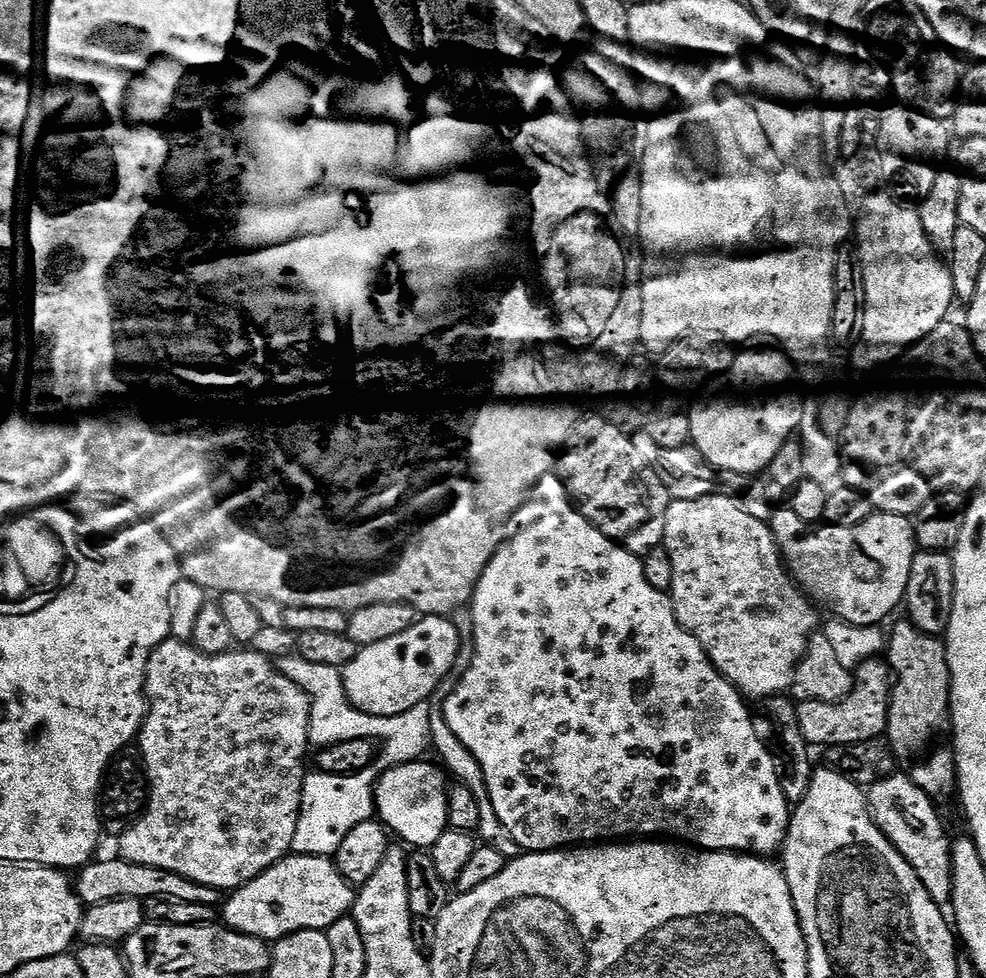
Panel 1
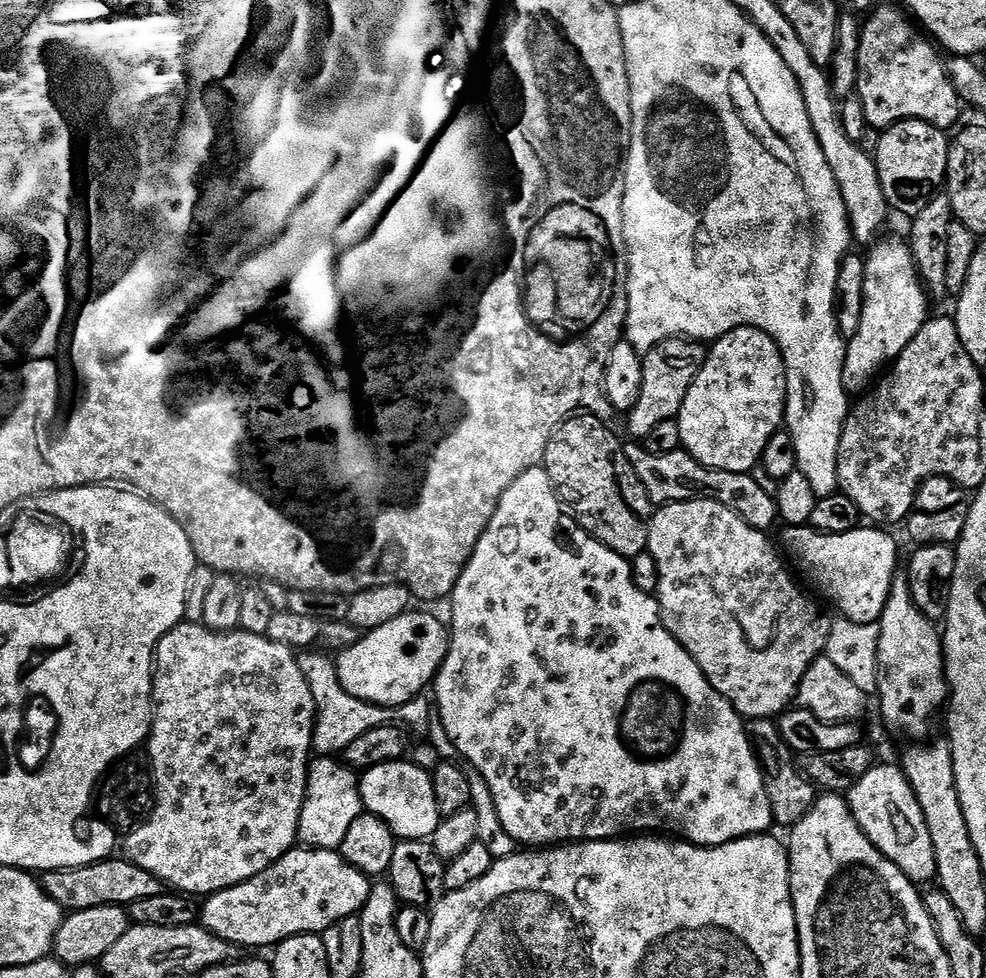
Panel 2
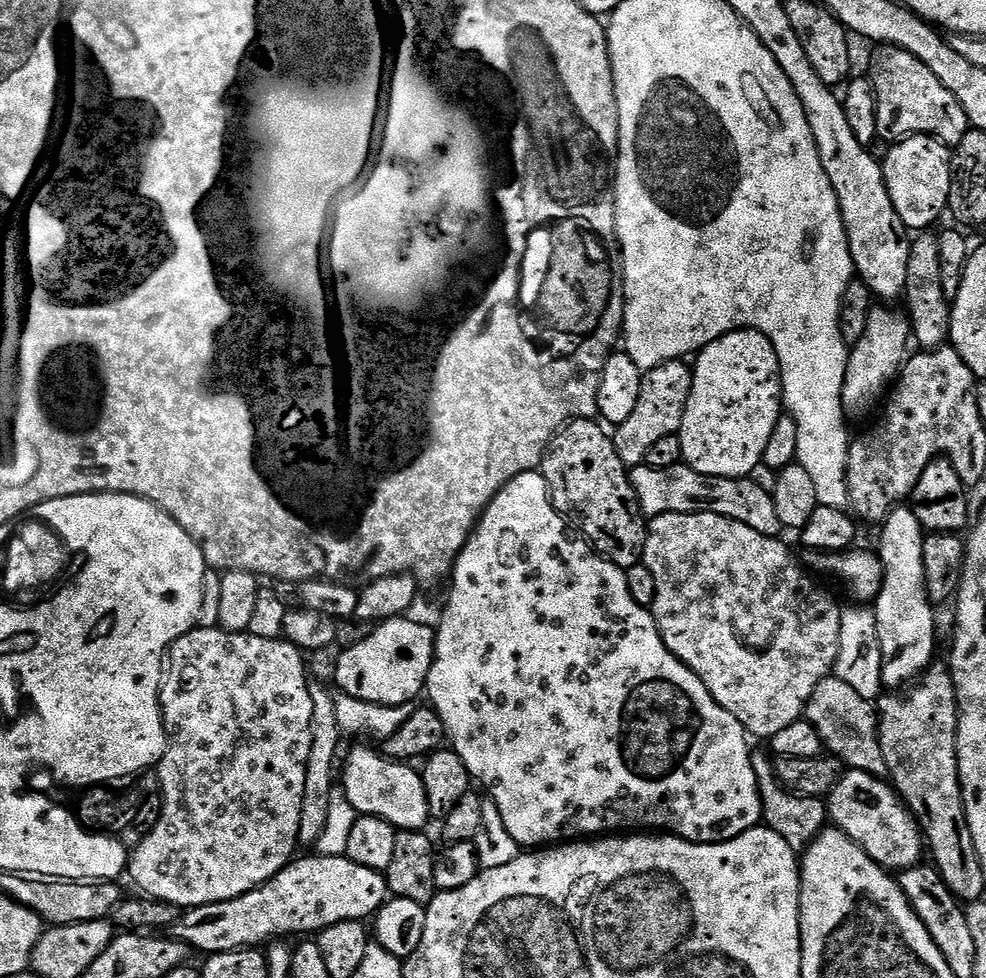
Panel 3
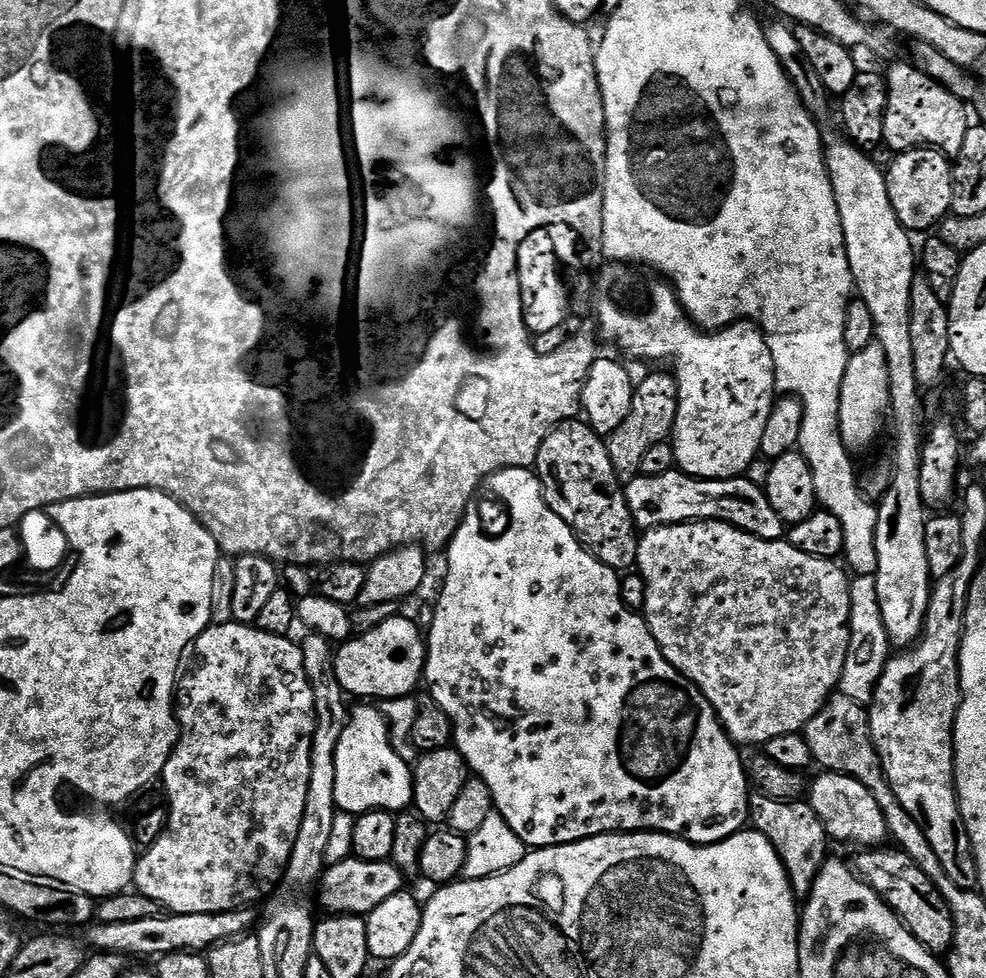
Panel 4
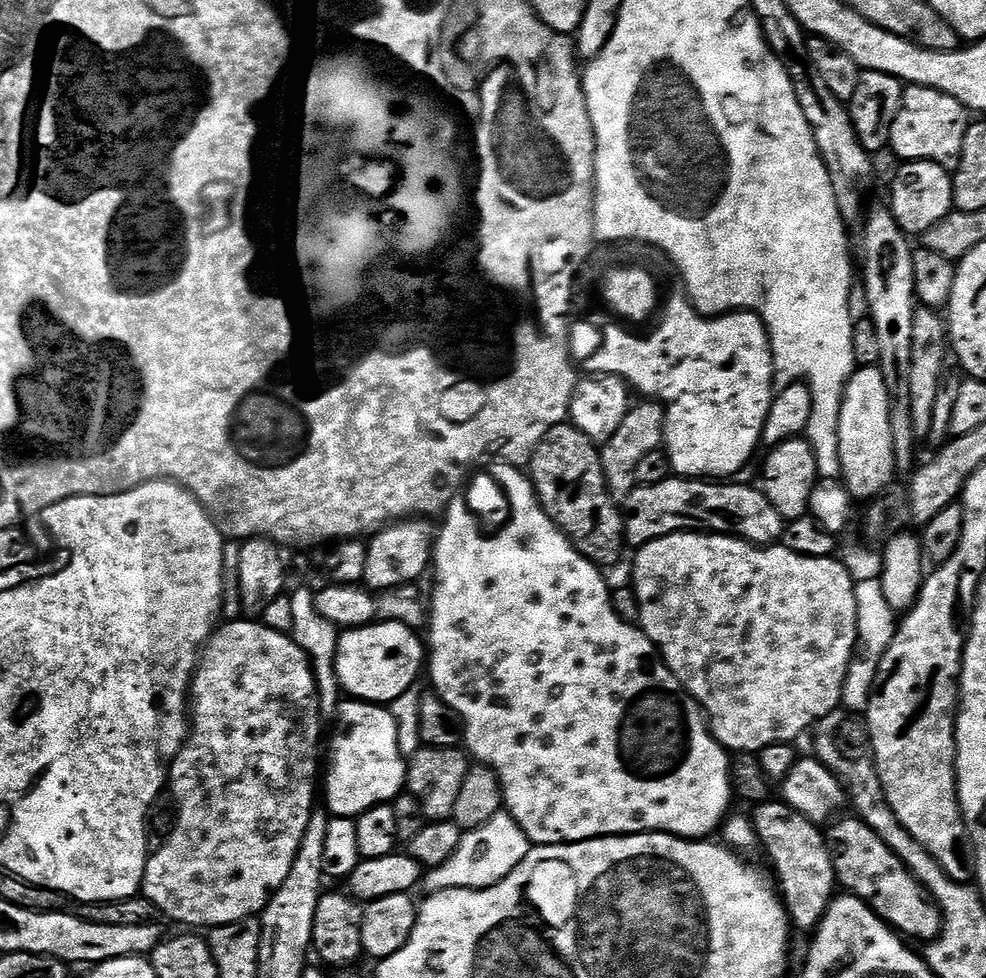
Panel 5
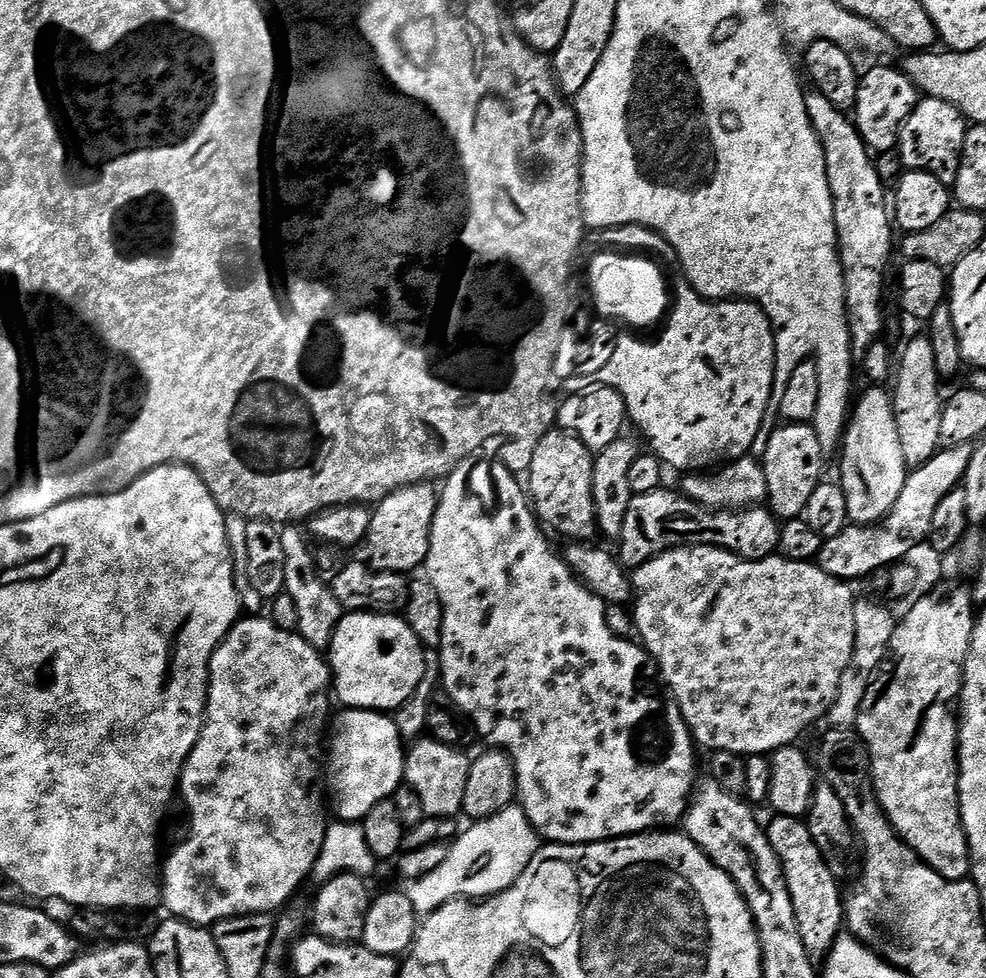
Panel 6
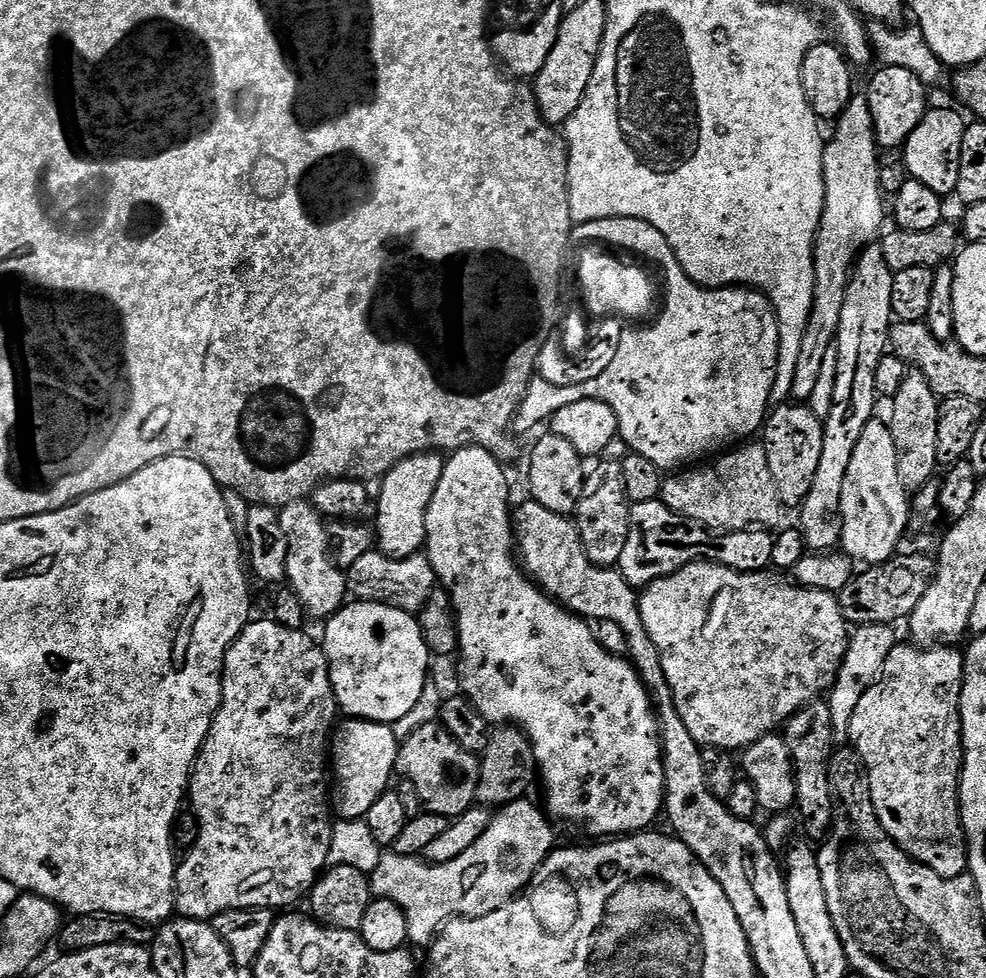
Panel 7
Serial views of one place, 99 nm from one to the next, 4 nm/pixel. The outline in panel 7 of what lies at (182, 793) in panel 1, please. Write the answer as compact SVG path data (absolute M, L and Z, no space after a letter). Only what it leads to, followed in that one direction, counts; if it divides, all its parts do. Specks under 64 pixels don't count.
M271 618L253 619L226 650L222 702L210 726L210 734L198 754L195 766L192 767L192 778L187 790L190 804L192 800L192 808L200 819L200 833L196 836L196 845L189 850L185 860L183 857L179 861L176 869L176 912L185 920L210 922L223 912L247 908L291 909L303 896L305 899L311 893L316 881L329 867L328 855L334 823L334 808L330 803L330 737L338 720L338 705L323 647L317 641L315 644L306 633L304 630L290 630Z

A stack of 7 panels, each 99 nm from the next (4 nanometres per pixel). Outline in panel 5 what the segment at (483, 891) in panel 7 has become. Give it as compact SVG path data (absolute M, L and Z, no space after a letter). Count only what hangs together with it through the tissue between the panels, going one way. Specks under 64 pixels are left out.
M502 810L486 826L476 828L472 832L464 832L460 837L458 850L454 852L447 863L438 868L433 868L423 877L423 887L428 887L429 893L450 890L451 888L489 888L502 882L517 868L528 856L530 841L526 834Z

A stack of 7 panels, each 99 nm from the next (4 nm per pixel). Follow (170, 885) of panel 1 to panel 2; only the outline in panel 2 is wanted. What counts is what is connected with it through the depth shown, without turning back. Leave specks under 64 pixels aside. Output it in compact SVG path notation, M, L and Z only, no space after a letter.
M109 858L103 864L92 864L89 868L47 873L46 891L61 908L69 913L94 910L100 906L127 906L139 900L165 895L166 888L160 880L127 858L116 859Z

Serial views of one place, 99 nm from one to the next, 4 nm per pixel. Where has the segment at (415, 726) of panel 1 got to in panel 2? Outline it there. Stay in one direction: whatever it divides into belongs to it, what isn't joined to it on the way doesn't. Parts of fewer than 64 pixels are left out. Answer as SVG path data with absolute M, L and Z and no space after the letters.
M300 660L300 669L310 686L310 694L314 694L316 703L316 732L312 736L313 749L320 752L343 753L356 740L361 740L368 732L377 726L389 723L389 709L378 708L375 705L363 704L358 698L346 694L336 673L335 663L329 660Z

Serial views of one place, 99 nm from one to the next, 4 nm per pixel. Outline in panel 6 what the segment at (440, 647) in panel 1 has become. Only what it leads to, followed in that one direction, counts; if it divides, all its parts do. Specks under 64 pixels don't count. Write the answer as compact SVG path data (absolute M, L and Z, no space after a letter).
M348 612L334 630L326 659L332 670L334 696L344 708L368 708L391 713L418 690L424 673L424 645L400 614Z

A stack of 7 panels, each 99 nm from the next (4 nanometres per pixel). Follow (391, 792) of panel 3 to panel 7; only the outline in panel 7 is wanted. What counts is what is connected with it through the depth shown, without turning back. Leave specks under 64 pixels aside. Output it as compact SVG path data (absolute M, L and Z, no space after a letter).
M355 718L339 721L330 740L330 768L334 773L330 800L339 819L358 820L367 817L370 806L378 802L383 792L389 791L396 772L396 755L400 753L400 746L401 741L396 739L390 724Z

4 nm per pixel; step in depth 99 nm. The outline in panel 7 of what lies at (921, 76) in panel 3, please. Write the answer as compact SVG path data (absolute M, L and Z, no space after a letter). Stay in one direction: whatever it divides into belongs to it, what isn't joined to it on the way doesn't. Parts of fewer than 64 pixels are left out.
M929 107L902 149L909 177L922 182L924 186L930 186L930 190L942 198L948 198L948 195L951 197L958 186L958 166L962 158L962 134L965 127L966 120L954 109Z

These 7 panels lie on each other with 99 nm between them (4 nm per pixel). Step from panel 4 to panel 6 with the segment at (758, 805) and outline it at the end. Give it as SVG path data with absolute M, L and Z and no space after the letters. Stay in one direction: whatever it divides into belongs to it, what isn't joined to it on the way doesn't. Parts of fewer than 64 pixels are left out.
M779 814L773 817L766 824L768 841L784 871L786 886L790 890L790 902L794 902L798 934L802 934L802 946L806 946L806 954L813 962L823 961L846 924L846 904L842 899L842 892L840 896L837 873L822 854L822 850L814 846L814 838L810 838L808 825L801 817Z

